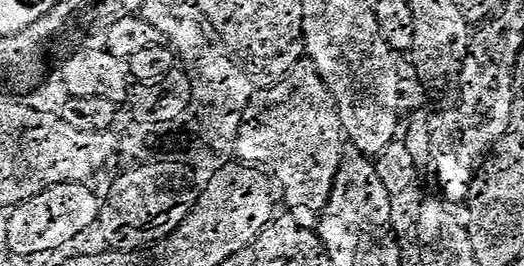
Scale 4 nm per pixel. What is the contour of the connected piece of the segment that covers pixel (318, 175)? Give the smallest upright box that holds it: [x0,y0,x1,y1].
[241,52,338,202]

